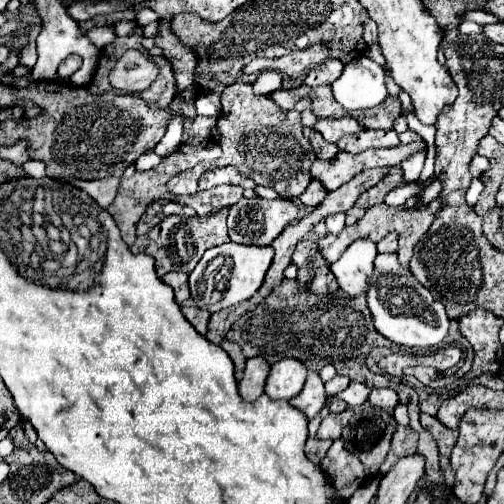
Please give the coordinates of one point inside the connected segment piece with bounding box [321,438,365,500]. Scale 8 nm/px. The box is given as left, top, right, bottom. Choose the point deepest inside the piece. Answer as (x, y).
(346, 471)

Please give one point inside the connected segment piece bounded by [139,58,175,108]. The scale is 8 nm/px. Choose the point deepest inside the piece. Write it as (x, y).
(159, 95)

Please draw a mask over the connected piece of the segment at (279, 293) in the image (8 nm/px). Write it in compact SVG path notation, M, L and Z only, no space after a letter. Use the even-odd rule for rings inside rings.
M283 280L271 296L263 300L255 310L243 314L239 322L227 332L227 338L237 342L245 358L263 356L269 364L283 356L297 358L307 370L319 372L323 366L333 364L337 374L345 374L355 382L363 382L371 388L389 386L389 380L375 376L365 366L365 356L375 348L373 316L367 308L365 294L349 296L339 288L333 294L315 294L309 286L301 286L297 280ZM271 310L271 314L269 314ZM257 332L263 332L261 338Z

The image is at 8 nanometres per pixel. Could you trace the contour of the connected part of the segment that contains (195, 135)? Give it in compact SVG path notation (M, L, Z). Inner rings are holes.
M197 116L183 128L183 142L185 144L199 144L211 136L211 128L217 124L217 118Z

